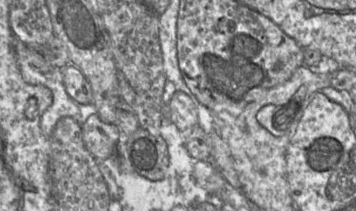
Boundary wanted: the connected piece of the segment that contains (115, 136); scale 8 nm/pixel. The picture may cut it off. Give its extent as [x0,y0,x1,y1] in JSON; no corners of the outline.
[82,113,123,161]

